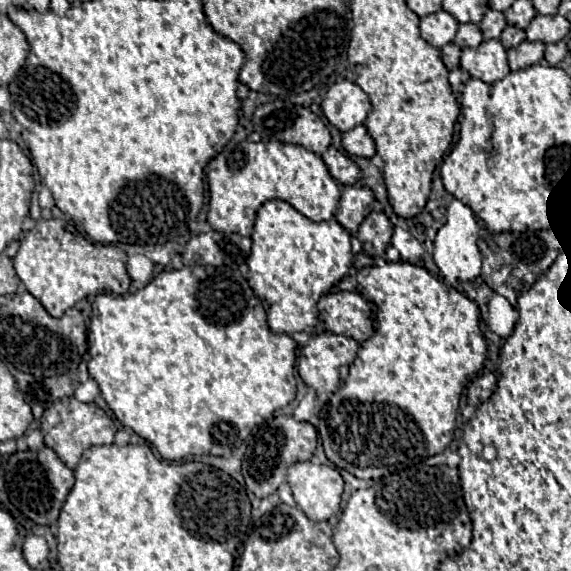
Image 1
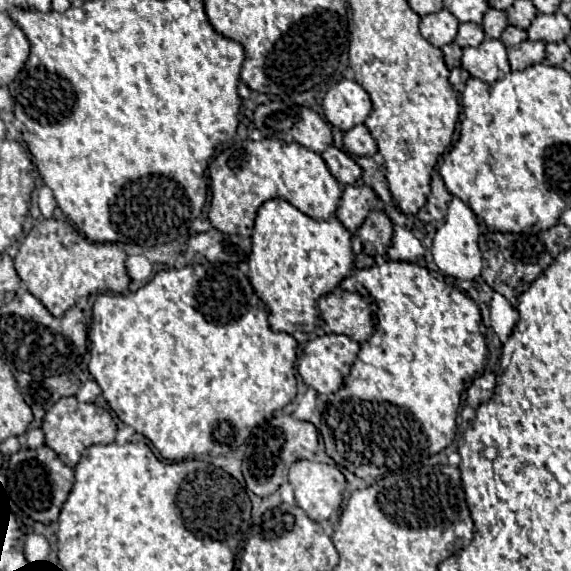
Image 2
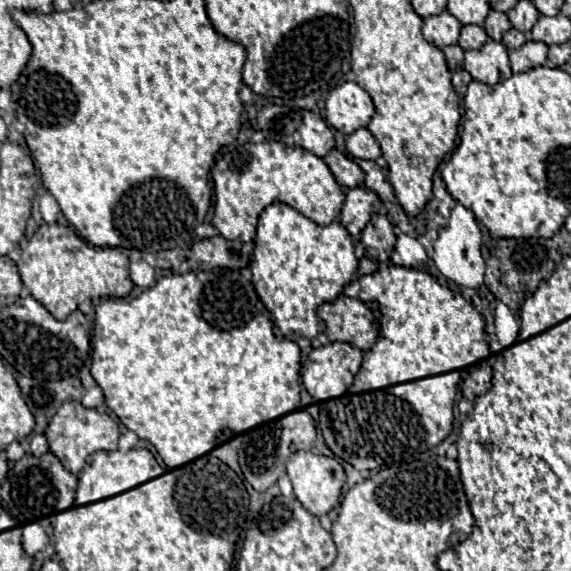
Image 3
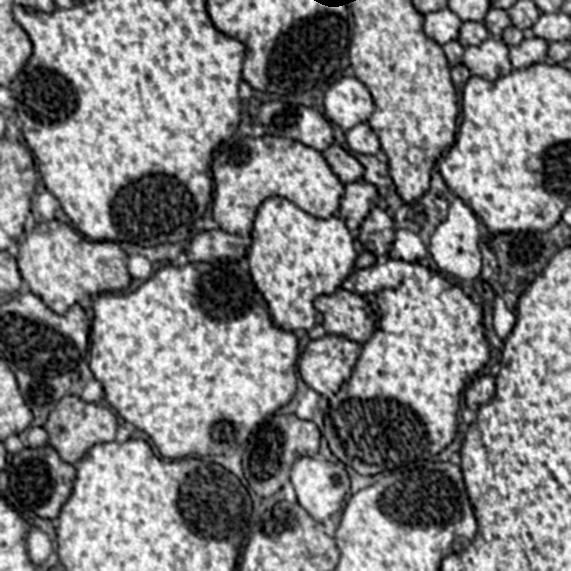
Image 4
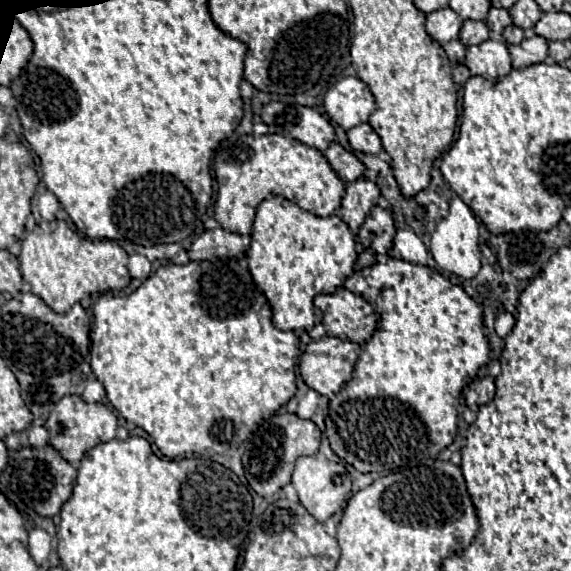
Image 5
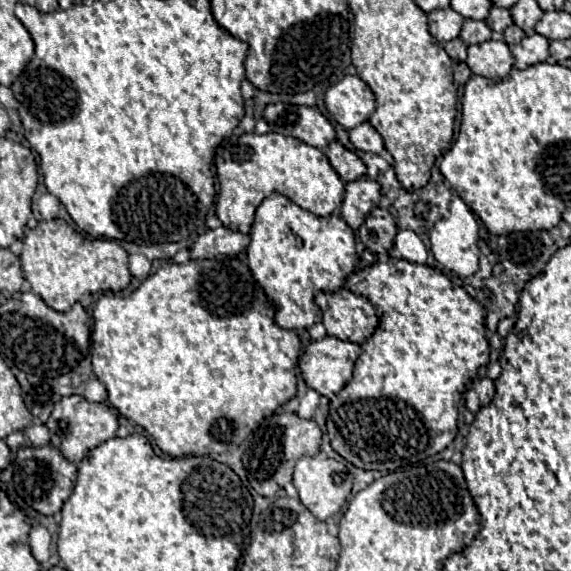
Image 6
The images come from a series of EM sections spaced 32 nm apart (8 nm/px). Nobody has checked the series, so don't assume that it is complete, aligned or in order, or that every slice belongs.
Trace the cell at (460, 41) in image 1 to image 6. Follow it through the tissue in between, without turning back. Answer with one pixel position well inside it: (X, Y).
(475, 32)

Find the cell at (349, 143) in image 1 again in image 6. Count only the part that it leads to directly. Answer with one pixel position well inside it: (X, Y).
(367, 138)

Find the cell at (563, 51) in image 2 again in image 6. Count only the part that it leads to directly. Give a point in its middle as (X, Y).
(560, 50)

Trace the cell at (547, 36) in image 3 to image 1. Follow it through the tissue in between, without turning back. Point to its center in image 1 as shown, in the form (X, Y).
(548, 29)

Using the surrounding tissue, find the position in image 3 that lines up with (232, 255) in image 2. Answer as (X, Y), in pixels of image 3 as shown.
(235, 262)

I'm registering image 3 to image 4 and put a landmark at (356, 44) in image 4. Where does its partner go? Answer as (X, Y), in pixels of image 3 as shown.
(357, 48)

